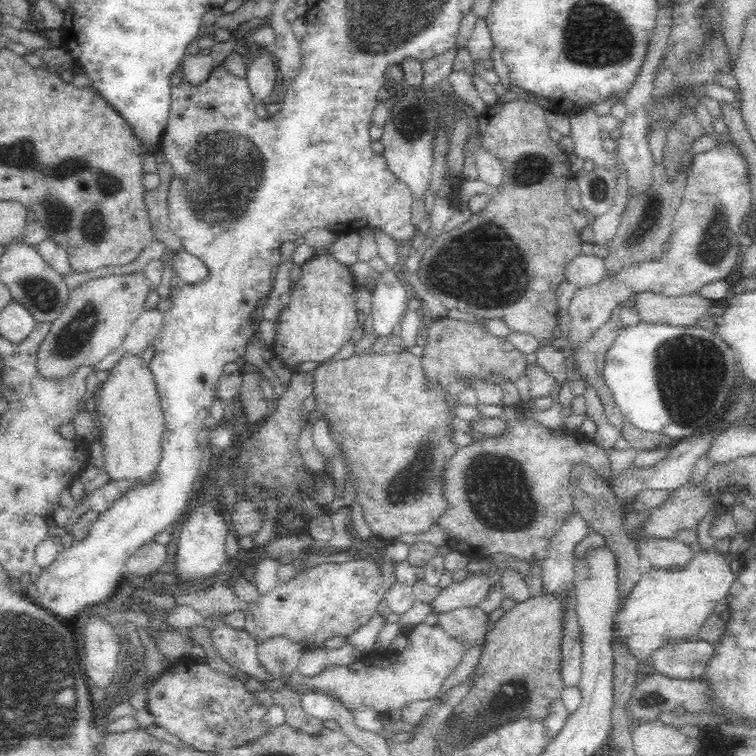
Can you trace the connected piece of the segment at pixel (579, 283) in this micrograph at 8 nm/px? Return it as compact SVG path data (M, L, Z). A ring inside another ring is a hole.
M581 251L580 254L573 256L565 266L565 280L575 288L598 284L606 272L605 262L603 259L594 255L586 254Z

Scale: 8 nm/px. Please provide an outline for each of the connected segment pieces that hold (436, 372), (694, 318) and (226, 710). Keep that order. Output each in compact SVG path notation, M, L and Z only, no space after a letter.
M439 318L424 330L428 344L424 347L424 371L436 383L448 385L460 378L487 380L500 384L503 380L515 381L527 368L525 356L516 350L505 337L490 336L482 324L462 322L450 318Z
M653 292L636 296L633 303L644 321L680 327L699 327L704 320L712 320L710 310L716 304L695 293L666 297Z
M181 658L152 685L145 708L152 714L156 726L166 728L170 734L198 750L238 746L270 730L259 722L266 708L254 704L252 693L244 683L214 671L206 663L194 664Z

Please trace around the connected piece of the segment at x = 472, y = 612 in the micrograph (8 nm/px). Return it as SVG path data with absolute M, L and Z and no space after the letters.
M480 606L436 613L436 620L436 625L444 631L445 637L457 642L466 652L474 646L481 646L491 627L494 628L491 614Z

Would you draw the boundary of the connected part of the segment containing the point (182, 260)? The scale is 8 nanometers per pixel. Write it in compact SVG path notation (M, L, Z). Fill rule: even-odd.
M186 250L175 252L168 258L181 285L202 285L211 278L210 267L206 265L204 259Z

